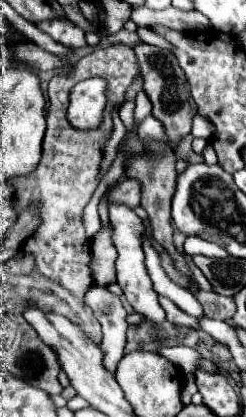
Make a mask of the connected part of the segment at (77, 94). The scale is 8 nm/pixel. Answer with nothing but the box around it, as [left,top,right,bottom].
[67,77,105,129]

